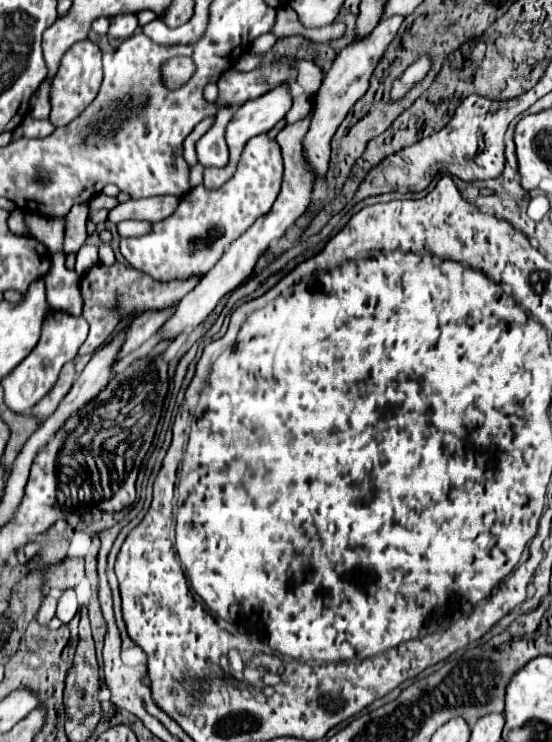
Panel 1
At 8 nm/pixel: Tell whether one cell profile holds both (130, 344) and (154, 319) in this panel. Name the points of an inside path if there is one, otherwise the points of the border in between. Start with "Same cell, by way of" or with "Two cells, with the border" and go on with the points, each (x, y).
Same cell, by way of (144, 336)

